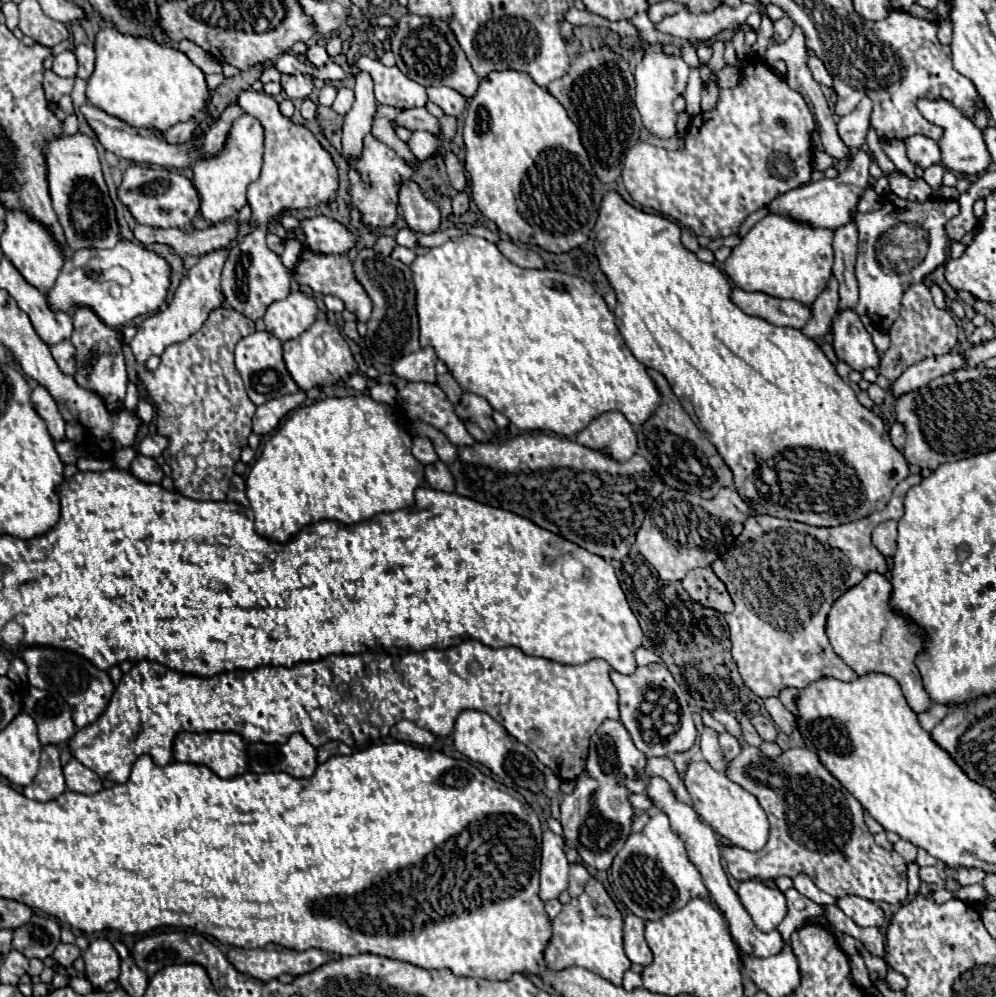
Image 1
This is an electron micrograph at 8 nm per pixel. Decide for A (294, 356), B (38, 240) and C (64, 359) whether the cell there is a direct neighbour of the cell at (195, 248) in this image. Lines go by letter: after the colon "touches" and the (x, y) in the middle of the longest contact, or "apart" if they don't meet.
A: apart
B: apart
C: apart

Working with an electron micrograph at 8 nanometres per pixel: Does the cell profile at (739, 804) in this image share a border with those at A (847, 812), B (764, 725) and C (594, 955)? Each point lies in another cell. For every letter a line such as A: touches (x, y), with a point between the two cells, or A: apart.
A: touches (760, 806)
B: apart
C: apart

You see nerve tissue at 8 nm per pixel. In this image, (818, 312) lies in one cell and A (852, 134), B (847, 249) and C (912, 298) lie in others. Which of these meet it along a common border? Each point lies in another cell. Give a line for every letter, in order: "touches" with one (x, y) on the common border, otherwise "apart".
A: apart
B: touches (838, 291)
C: apart

